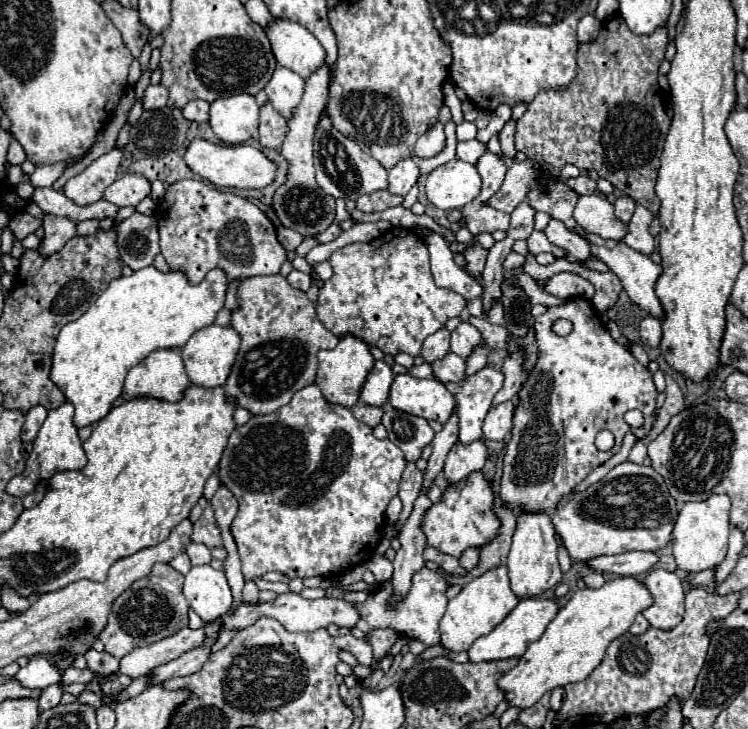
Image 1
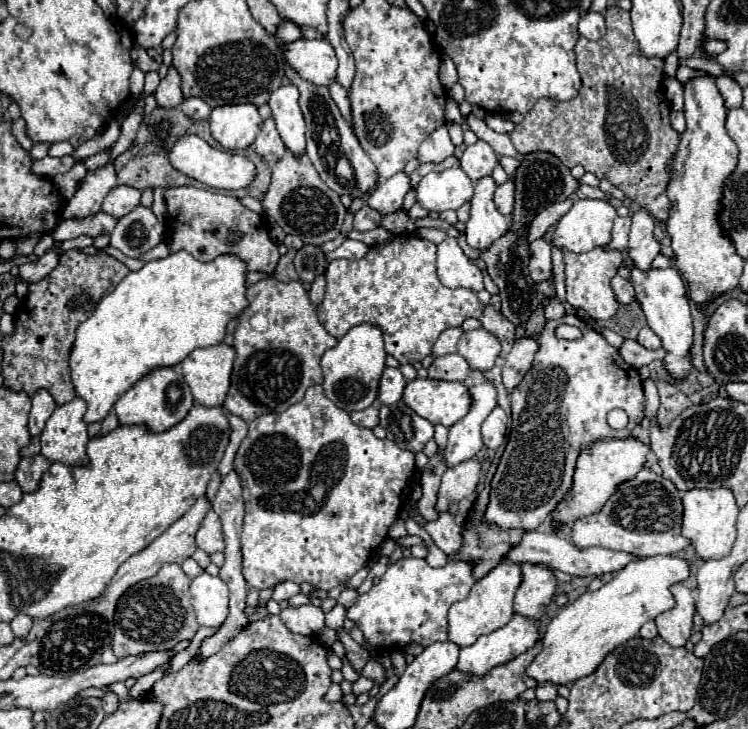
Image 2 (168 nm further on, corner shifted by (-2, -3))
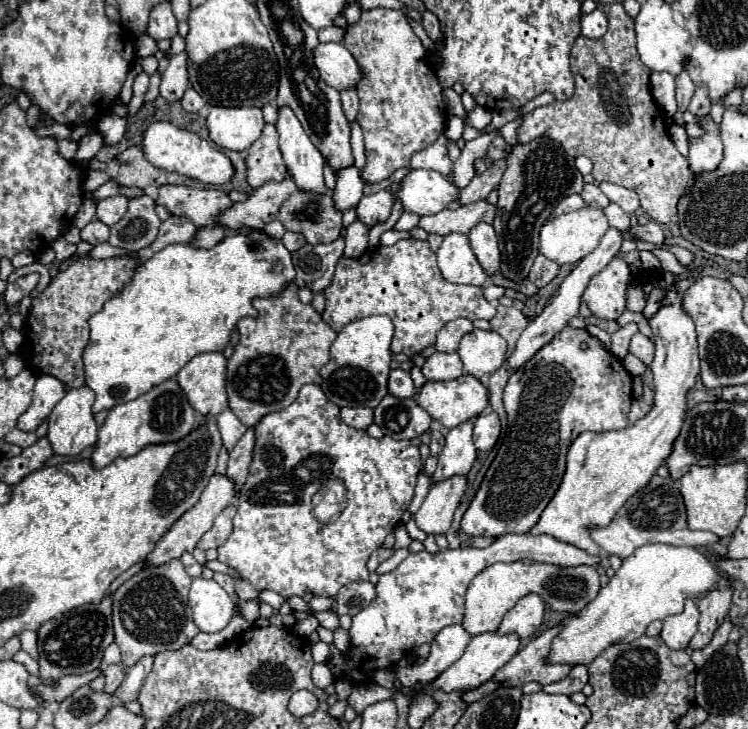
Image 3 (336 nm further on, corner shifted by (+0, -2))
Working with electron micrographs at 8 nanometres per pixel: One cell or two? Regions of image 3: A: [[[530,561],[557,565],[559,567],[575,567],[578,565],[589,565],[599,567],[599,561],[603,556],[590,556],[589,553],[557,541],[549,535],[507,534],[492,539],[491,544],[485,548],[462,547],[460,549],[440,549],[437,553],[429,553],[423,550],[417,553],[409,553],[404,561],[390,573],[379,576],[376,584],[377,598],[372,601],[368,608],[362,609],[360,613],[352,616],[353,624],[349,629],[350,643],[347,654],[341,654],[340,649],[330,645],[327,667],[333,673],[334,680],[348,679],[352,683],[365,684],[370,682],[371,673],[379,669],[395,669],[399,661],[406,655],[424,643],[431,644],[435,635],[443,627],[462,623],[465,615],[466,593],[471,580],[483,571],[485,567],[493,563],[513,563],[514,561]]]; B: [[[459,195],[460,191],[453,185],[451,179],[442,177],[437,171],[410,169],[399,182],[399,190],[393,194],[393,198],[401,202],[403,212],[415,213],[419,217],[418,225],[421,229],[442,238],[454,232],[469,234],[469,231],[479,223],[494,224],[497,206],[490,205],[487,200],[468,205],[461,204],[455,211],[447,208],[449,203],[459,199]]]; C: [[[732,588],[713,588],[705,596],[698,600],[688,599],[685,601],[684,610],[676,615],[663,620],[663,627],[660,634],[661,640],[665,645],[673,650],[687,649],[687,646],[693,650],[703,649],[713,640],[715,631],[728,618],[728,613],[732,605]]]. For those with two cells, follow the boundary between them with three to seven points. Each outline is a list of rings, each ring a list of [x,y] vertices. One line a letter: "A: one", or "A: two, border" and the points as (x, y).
A: one
B: two, border (446, 208), (432, 214), (422, 215), (419, 218)
C: two, border (696, 600), (699, 618), (696, 631), (692, 635), (688, 643), (689, 645)

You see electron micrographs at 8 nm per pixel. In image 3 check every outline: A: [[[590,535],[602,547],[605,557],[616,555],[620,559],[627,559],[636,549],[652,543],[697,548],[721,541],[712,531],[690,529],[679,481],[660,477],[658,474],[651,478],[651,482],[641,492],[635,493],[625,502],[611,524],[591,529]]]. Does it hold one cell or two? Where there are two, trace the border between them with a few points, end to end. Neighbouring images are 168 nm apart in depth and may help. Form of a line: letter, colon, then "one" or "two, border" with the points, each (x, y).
A: one

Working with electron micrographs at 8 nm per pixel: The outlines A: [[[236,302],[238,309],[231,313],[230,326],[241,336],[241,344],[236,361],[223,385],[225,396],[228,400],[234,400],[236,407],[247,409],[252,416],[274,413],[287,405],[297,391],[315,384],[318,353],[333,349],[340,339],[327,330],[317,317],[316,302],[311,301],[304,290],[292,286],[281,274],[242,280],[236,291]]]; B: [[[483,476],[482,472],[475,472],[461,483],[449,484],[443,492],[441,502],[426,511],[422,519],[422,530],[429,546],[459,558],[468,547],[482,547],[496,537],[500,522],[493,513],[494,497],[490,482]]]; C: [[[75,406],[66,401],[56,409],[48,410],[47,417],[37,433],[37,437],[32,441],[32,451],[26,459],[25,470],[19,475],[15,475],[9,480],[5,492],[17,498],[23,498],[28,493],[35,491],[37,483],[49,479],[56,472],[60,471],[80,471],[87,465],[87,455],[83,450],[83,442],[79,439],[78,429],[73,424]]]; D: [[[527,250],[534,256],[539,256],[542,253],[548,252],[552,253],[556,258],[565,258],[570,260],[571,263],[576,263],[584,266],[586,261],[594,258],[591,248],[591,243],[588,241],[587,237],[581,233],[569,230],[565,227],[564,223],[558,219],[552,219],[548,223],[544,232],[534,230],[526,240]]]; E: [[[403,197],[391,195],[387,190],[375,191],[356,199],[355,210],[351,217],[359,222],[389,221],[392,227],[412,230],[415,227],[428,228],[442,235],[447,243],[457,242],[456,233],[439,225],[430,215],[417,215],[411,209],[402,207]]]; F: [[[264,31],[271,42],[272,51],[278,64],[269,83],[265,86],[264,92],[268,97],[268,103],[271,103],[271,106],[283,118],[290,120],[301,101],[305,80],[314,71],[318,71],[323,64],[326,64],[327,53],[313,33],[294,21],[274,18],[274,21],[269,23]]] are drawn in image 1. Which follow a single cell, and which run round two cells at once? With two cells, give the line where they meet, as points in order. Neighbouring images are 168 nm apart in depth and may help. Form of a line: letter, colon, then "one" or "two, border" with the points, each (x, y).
A: one
B: one
C: one
D: two, border (544, 232), (544, 235), (564, 252), (565, 257)
E: two, border (400, 205), (372, 212), (363, 212), (356, 209)
F: two, border (278, 66), (290, 68), (304, 80)

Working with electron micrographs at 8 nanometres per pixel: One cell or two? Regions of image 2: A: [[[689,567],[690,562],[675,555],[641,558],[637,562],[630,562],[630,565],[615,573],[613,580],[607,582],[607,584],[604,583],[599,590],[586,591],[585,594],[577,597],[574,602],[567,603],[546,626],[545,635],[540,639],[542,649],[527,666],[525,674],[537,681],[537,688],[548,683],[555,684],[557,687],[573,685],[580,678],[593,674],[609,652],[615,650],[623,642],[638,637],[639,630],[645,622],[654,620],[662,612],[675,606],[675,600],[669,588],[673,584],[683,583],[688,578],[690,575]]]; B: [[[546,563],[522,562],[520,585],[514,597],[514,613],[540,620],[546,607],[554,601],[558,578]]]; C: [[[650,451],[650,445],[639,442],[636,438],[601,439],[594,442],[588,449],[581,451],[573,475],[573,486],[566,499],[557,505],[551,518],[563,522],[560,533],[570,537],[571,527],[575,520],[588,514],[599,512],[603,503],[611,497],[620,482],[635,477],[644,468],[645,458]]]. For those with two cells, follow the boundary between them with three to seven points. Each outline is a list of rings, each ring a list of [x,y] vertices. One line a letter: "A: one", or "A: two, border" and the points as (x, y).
A: one
B: one
C: one

